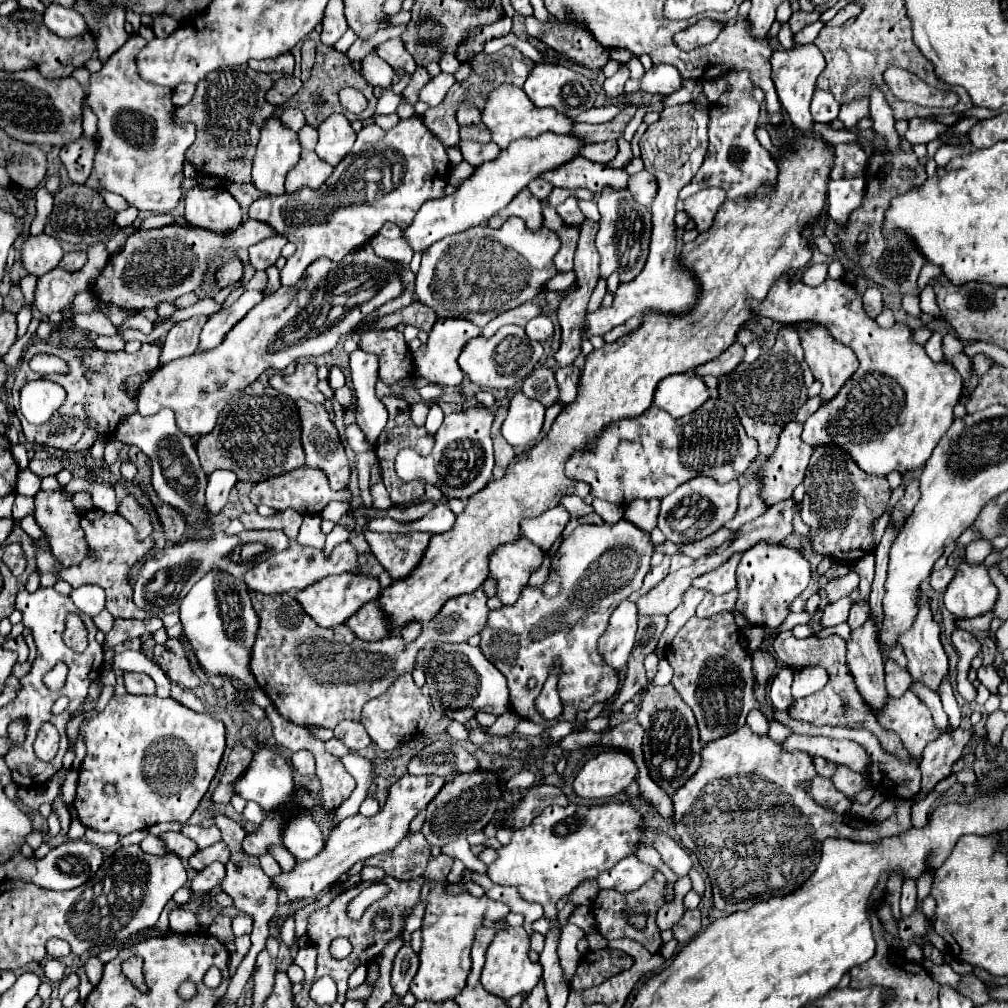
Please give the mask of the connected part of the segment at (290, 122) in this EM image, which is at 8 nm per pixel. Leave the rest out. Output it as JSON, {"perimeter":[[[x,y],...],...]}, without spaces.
{"perimeter":[[[286,107],[280,119],[282,119],[282,123],[284,123],[286,127],[290,127],[290,129],[292,129],[292,131],[296,131],[296,133],[298,133],[298,131],[300,131],[300,129],[306,125],[302,111],[292,109],[292,107]]]}

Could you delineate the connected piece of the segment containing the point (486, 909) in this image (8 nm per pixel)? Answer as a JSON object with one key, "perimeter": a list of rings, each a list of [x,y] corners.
{"perimeter":[[[422,877],[422,883],[428,885],[426,913],[422,921],[424,945],[420,951],[420,967],[416,977],[410,983],[410,991],[418,1001],[448,1001],[454,999],[466,985],[470,975],[472,959],[470,949],[474,943],[476,931],[482,927],[484,919],[498,921],[504,917],[504,903],[494,901],[486,895],[474,897],[470,893],[448,893],[448,881],[432,881]]]}

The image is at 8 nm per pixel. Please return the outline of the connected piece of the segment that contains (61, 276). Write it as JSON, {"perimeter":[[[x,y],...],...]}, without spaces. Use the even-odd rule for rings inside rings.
{"perimeter":[[[96,243],[88,249],[88,261],[86,265],[76,271],[68,273],[60,267],[54,271],[42,275],[36,285],[36,297],[34,305],[42,315],[50,315],[54,311],[62,311],[72,303],[72,297],[76,293],[91,292],[94,279],[98,277],[98,271],[106,265],[106,259],[110,257],[104,243]]]}

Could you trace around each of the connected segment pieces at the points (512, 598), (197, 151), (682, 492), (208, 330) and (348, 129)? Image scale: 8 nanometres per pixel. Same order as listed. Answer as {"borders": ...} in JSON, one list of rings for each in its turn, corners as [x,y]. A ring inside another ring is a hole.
{"borders":[[[[518,539],[494,551],[490,573],[498,581],[498,597],[504,605],[514,605],[520,599],[530,575],[542,567],[542,561],[544,549],[530,543],[530,539]]],[[[248,65],[218,69],[196,85],[194,99],[176,109],[178,121],[194,121],[196,141],[186,151],[186,159],[200,171],[228,181],[248,183],[252,157],[260,139],[260,127],[270,117],[274,107],[264,99],[266,91],[274,85],[278,75],[252,71]]],[[[696,477],[682,483],[674,493],[662,499],[662,509],[658,515],[658,529],[666,535],[668,541],[686,545],[700,541],[716,533],[724,523],[728,523],[738,509],[740,485],[738,481],[718,483],[712,477]]],[[[244,291],[240,299],[236,299],[228,309],[218,311],[212,315],[200,335],[200,349],[212,349],[222,343],[224,335],[250,311],[254,305],[260,303],[260,291]]],[[[334,113],[326,121],[322,121],[318,131],[320,141],[316,145],[316,153],[330,165],[338,165],[350,153],[356,141],[356,131],[352,129],[350,121],[340,113]]]]}

